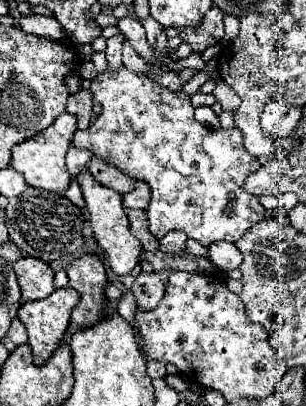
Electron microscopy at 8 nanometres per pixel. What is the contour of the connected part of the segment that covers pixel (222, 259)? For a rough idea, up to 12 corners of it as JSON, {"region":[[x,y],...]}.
{"region":[[228,241],[208,247],[210,261],[222,271],[238,269],[242,253]]}

